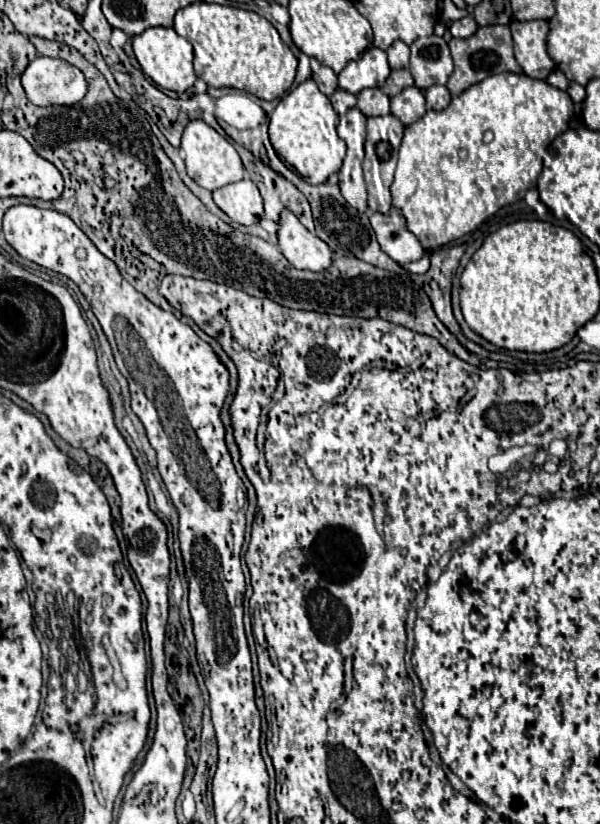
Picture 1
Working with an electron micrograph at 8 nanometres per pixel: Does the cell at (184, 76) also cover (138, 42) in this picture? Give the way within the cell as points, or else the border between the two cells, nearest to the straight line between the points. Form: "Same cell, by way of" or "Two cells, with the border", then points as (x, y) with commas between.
Same cell, by way of (169, 69), (155, 44)

